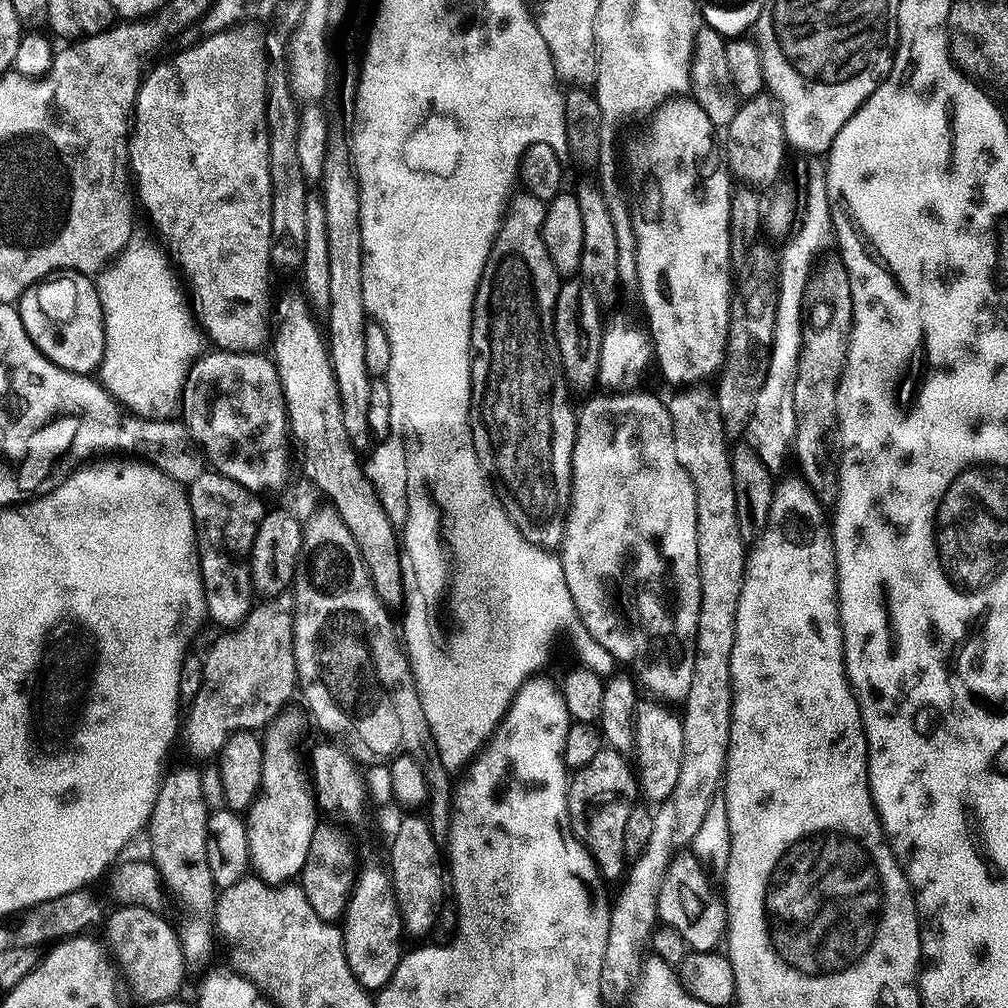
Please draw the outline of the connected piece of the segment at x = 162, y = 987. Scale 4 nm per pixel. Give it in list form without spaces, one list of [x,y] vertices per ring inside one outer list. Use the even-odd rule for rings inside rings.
[[[129,904],[120,906],[116,913],[106,920],[108,928],[107,943],[111,951],[118,957],[121,969],[132,979],[136,987],[136,996],[140,1000],[149,1000],[149,1005],[155,1006],[163,1000],[171,1000],[184,984],[184,947],[180,945],[177,929],[171,928],[162,917],[156,913],[155,907],[140,907]]]

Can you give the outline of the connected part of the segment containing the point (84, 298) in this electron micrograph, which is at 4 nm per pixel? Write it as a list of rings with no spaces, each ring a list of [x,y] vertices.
[[[56,274],[25,290],[18,311],[26,334],[50,362],[79,376],[95,373],[104,361],[104,311],[95,283],[84,274]]]

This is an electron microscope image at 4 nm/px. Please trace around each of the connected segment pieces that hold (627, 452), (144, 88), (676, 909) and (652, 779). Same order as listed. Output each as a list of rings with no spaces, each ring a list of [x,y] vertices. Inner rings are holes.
[[[633,390],[630,392],[622,392],[619,394],[600,394],[604,396],[596,396],[593,400],[588,400],[584,404],[584,409],[579,409],[576,417],[576,441],[574,442],[574,454],[572,455],[572,502],[568,505],[568,521],[566,522],[566,530],[564,531],[564,541],[559,546],[558,555],[562,562],[562,570],[566,574],[566,586],[570,586],[570,598],[574,598],[574,606],[576,607],[576,615],[579,623],[582,625],[583,631],[586,631],[594,637],[602,646],[606,646],[606,650],[610,650],[610,654],[621,665],[629,664],[633,668],[635,679],[641,685],[644,684],[650,688],[651,693],[660,694],[662,692],[668,696],[676,696],[678,700],[688,695],[690,690],[690,682],[692,681],[692,671],[694,670],[694,658],[696,657],[696,631],[698,630],[698,614],[700,613],[700,567],[698,566],[698,526],[694,523],[694,482],[690,482],[690,474],[686,474],[686,470],[682,466],[682,462],[678,462],[678,453],[674,450],[674,426],[672,425],[672,416],[668,412],[668,405],[662,399],[651,396],[645,390]]]
[[[231,30],[231,31],[224,31],[224,32],[220,32],[220,33],[214,33],[214,34],[213,34],[213,36],[204,36],[204,37],[203,37],[203,39],[201,39],[201,40],[200,40],[200,41],[202,41],[202,42],[201,42],[201,44],[196,44],[196,45],[194,45],[194,46],[193,46],[193,48],[184,48],[184,49],[182,49],[182,50],[181,50],[181,52],[180,52],[180,53],[178,53],[178,54],[177,54],[177,56],[172,56],[172,57],[170,57],[170,58],[169,58],[169,60],[164,60],[164,61],[162,61],[162,62],[161,62],[161,64],[160,64],[160,65],[158,65],[158,64],[159,64],[159,63],[157,63],[157,64],[156,64],[156,65],[155,65],[155,67],[153,67],[153,68],[152,68],[152,69],[151,69],[151,71],[149,71],[149,72],[148,72],[148,73],[147,73],[147,75],[145,75],[145,77],[144,77],[144,80],[143,80],[143,81],[142,81],[142,83],[140,83],[140,89],[139,89],[139,90],[138,90],[138,94],[137,94],[137,95],[136,95],[136,107],[135,107],[135,109],[134,109],[134,111],[133,111],[133,113],[132,113],[132,115],[131,115],[131,117],[130,117],[130,135],[129,135],[129,137],[128,137],[128,166],[129,166],[129,169],[130,169],[130,176],[131,176],[131,179],[132,179],[132,180],[133,180],[133,181],[134,181],[134,196],[135,196],[135,199],[136,199],[136,200],[137,200],[137,201],[138,201],[138,204],[139,204],[139,207],[140,207],[140,204],[141,204],[141,206],[142,206],[142,207],[144,207],[144,208],[145,208],[145,210],[146,210],[146,211],[148,211],[148,216],[149,216],[149,218],[150,218],[150,219],[152,219],[152,224],[153,224],[153,226],[154,226],[154,227],[156,227],[156,232],[157,232],[157,234],[158,234],[158,235],[160,235],[160,236],[161,236],[161,238],[162,238],[162,239],[164,239],[164,244],[165,244],[165,246],[166,246],[166,247],[168,247],[168,250],[167,250],[167,249],[166,249],[166,252],[167,252],[167,255],[168,255],[168,256],[169,256],[169,257],[172,257],[172,258],[174,258],[174,256],[176,256],[176,260],[177,260],[177,262],[178,262],[178,263],[180,263],[180,268],[181,268],[181,269],[180,269],[180,268],[179,268],[179,271],[180,271],[180,272],[181,272],[181,273],[182,273],[182,276],[183,276],[183,272],[182,272],[182,271],[184,271],[184,276],[185,276],[185,278],[186,278],[186,279],[188,279],[188,288],[189,288],[189,290],[190,290],[190,291],[192,291],[192,298],[191,298],[191,294],[190,294],[190,309],[191,309],[191,312],[192,312],[192,315],[193,315],[193,317],[194,317],[194,319],[195,319],[195,321],[196,321],[196,323],[197,323],[197,325],[199,325],[199,327],[200,327],[200,328],[201,328],[201,329],[202,329],[202,332],[203,332],[203,335],[204,335],[204,336],[205,336],[205,337],[207,337],[207,339],[208,339],[208,336],[209,336],[209,338],[210,338],[210,339],[212,339],[212,340],[213,340],[213,342],[214,342],[214,343],[216,343],[216,344],[213,344],[213,345],[215,345],[215,347],[216,347],[216,348],[217,348],[217,349],[220,349],[220,350],[223,350],[223,351],[226,351],[226,352],[260,352],[260,351],[261,351],[261,349],[263,349],[263,347],[262,347],[262,346],[263,346],[263,344],[264,344],[264,343],[265,343],[265,344],[264,344],[264,347],[265,347],[265,345],[267,345],[267,344],[268,344],[268,343],[269,343],[269,340],[270,340],[270,300],[269,300],[269,304],[268,304],[268,268],[269,268],[269,269],[270,269],[270,261],[271,261],[271,258],[272,258],[272,245],[273,245],[273,243],[274,243],[274,241],[273,241],[273,238],[272,238],[272,219],[271,219],[271,218],[270,218],[270,206],[271,206],[271,205],[272,205],[272,187],[271,187],[271,186],[270,186],[270,138],[269,138],[269,137],[268,137],[268,115],[267,115],[267,114],[266,114],[266,106],[267,106],[267,105],[268,105],[268,86],[267,86],[267,74],[268,74],[268,70],[269,70],[269,59],[268,59],[268,57],[267,57],[267,55],[266,55],[266,53],[265,53],[265,41],[264,41],[264,40],[263,40],[263,39],[261,39],[261,37],[260,37],[260,36],[259,36],[259,38],[258,38],[258,37],[256,37],[256,36],[255,36],[255,34],[254,34],[254,33],[252,33],[252,32],[242,32],[242,31],[244,31],[244,30]]]
[[[685,850],[670,862],[658,894],[657,917],[678,930],[693,952],[719,949],[728,931],[728,908],[724,905],[723,895],[717,889],[716,892],[712,889],[712,880],[707,871],[705,861]]]
[[[659,699],[636,701],[636,747],[634,749],[634,766],[638,775],[638,788],[643,799],[648,802],[665,800],[674,790],[678,782],[678,774],[682,771],[682,754],[684,753],[684,721],[679,711],[671,712],[664,704],[659,704]]]

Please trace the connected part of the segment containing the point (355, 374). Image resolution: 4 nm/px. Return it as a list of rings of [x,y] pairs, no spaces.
[[[333,153],[330,162],[325,164],[321,173],[322,195],[326,206],[326,230],[329,243],[329,271],[330,271],[330,302],[326,309],[328,328],[326,324],[326,343],[329,348],[335,381],[338,382],[339,400],[342,406],[342,424],[350,438],[351,445],[357,454],[364,454],[373,447],[374,437],[369,424],[370,386],[372,375],[366,368],[365,361],[365,328],[368,315],[362,298],[362,246],[360,230],[360,198],[355,179],[351,178],[351,167],[341,164],[340,155]]]

